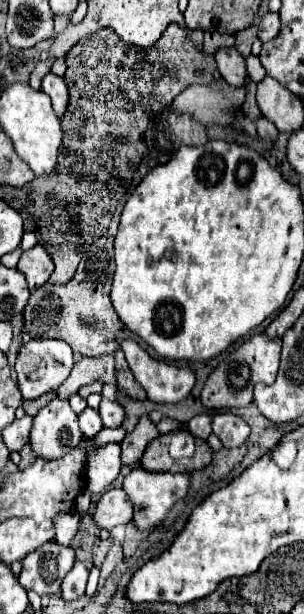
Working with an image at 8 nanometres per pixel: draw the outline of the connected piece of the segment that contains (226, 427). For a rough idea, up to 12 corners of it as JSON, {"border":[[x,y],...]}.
{"border":[[234,414],[214,416],[214,434],[234,448],[248,440],[250,426]]}

